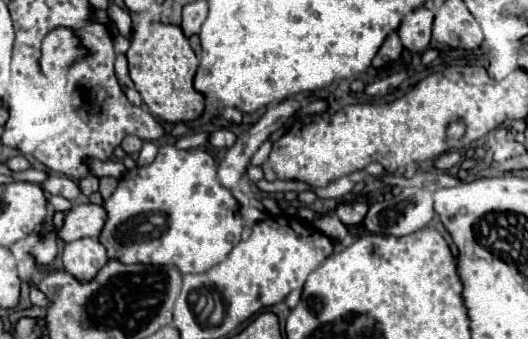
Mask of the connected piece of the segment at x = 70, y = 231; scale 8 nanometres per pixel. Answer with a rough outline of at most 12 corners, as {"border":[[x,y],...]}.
{"border":[[78,204],[68,212],[60,240],[98,238],[104,206]]}

